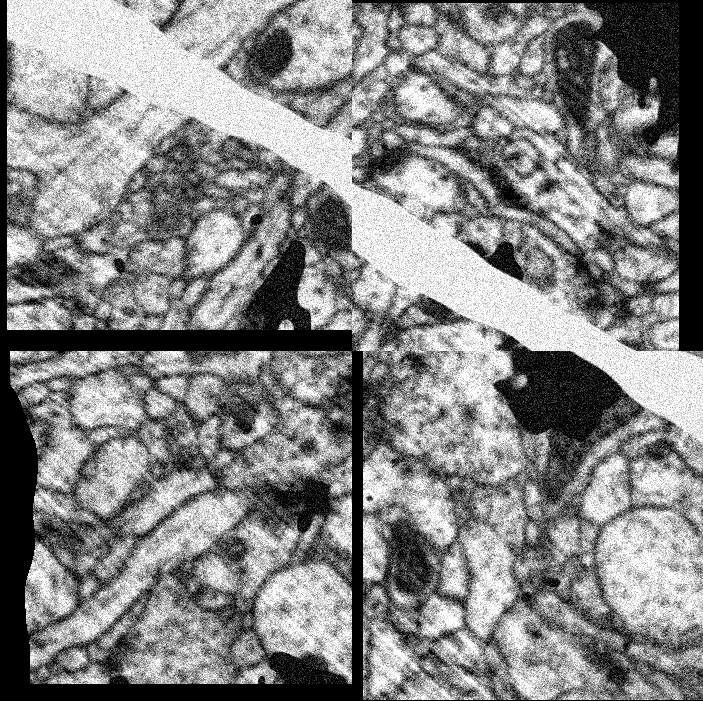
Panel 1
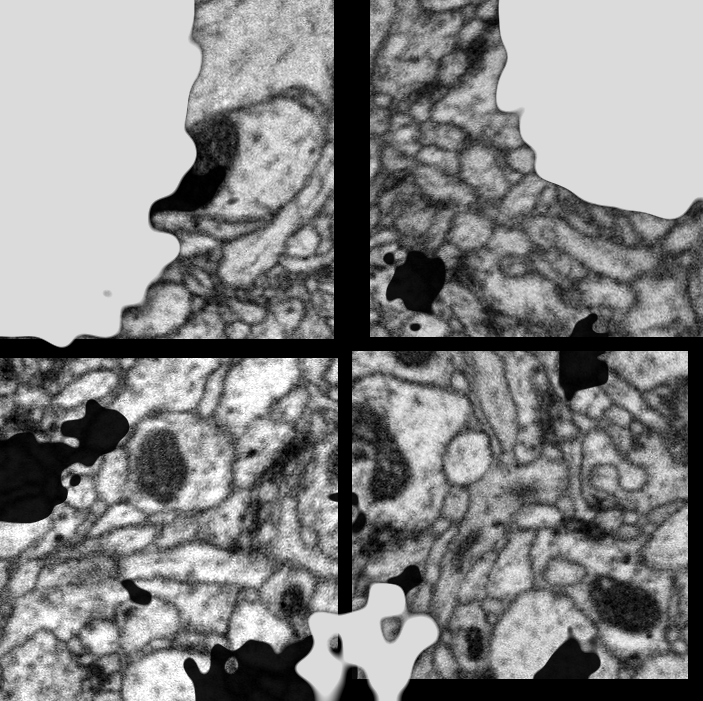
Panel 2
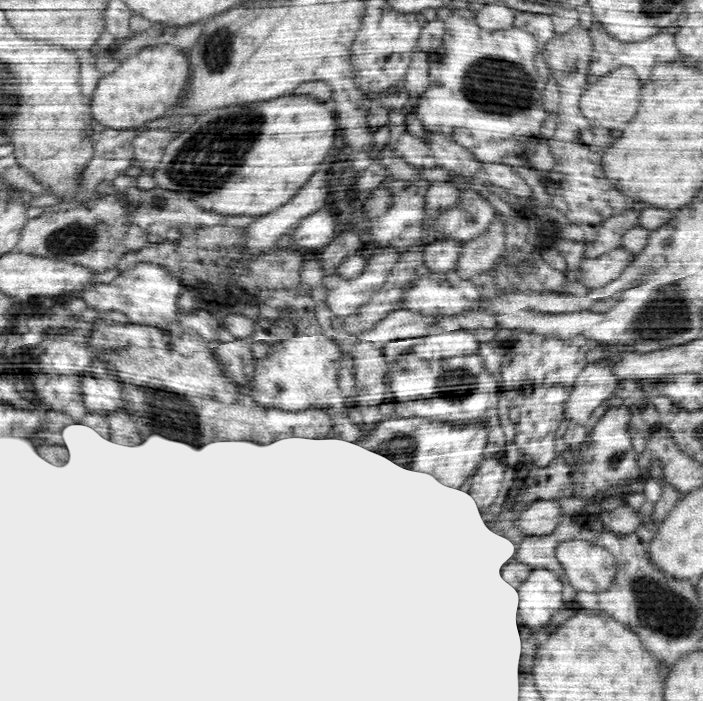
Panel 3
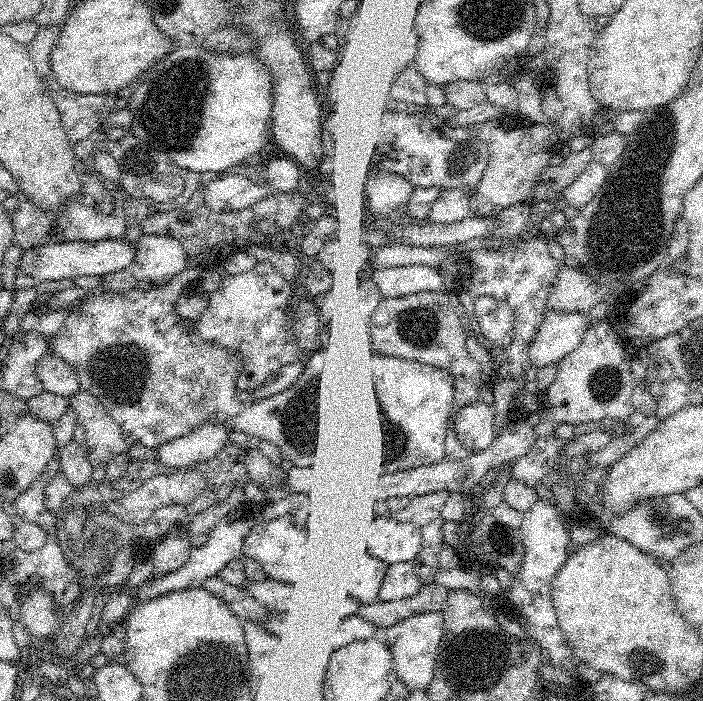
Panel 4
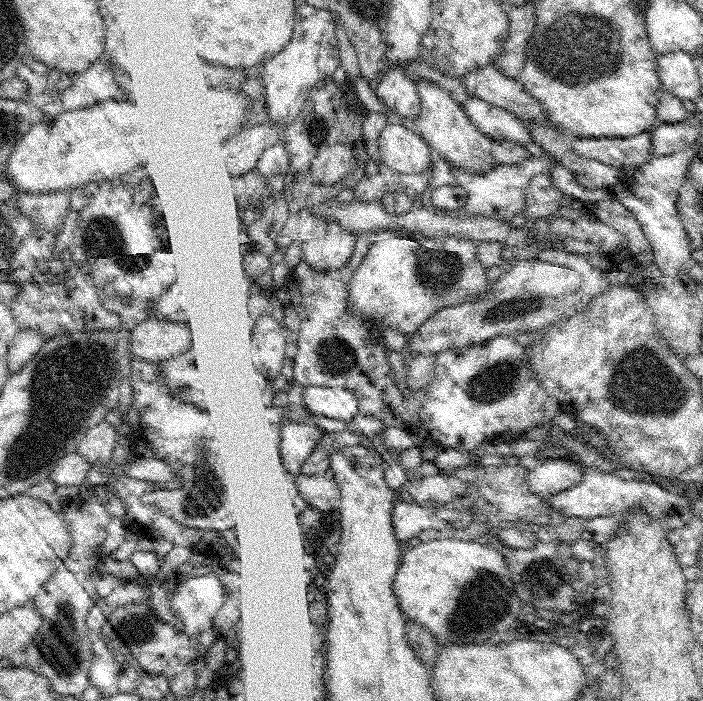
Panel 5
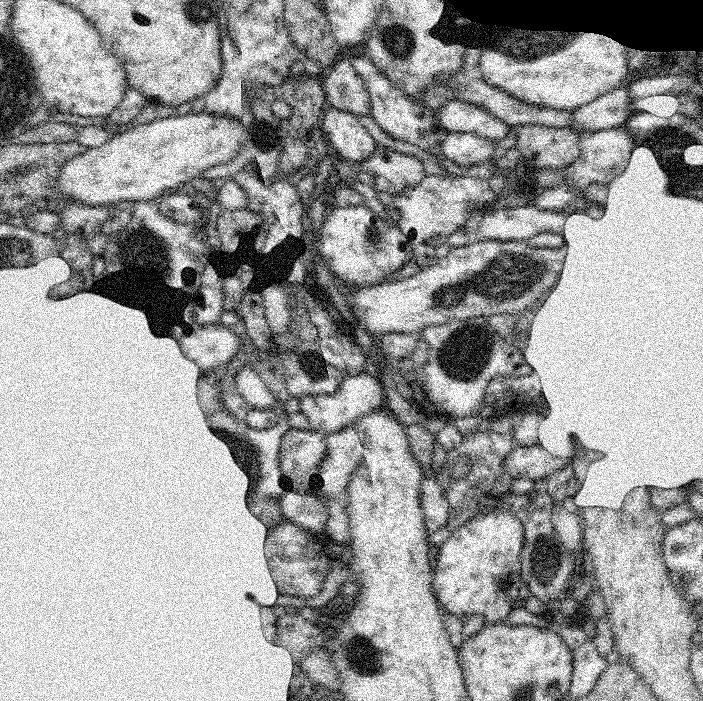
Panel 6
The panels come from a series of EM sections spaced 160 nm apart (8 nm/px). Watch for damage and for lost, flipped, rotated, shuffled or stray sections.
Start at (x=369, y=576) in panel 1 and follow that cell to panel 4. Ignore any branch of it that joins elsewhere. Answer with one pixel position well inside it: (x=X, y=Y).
(x=286, y=552)

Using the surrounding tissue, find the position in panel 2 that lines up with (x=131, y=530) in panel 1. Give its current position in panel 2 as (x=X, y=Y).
(x=18, y=580)

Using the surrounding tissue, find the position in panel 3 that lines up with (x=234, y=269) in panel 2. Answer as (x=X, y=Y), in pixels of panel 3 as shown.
(x=226, y=249)

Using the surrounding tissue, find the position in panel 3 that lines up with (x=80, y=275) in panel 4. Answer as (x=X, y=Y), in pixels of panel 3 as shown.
(x=70, y=290)

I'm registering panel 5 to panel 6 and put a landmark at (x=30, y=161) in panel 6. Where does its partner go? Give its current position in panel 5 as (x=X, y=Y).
(x=3, y=124)

